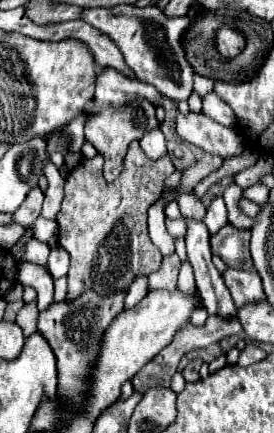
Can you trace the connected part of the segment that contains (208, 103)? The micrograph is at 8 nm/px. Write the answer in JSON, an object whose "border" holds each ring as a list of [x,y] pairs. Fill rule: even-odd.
{"border":[[[213,91],[203,97],[203,113],[209,115],[211,119],[215,119],[217,123],[225,125],[225,127],[233,127],[233,125],[235,125],[235,115],[233,115],[233,111],[231,111],[229,105],[227,105],[223,99],[219,99]]]}

